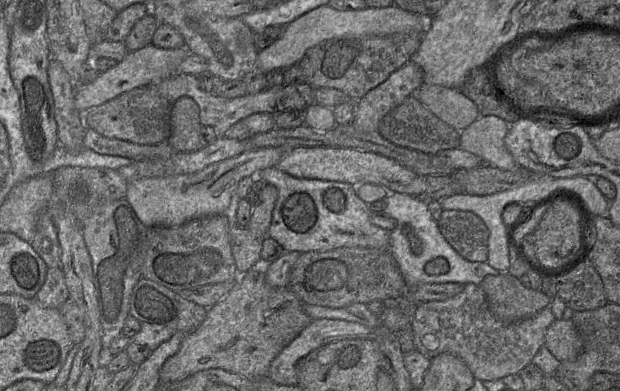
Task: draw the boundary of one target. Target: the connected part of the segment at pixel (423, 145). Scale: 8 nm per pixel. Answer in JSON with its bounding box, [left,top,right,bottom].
[379,96,461,154]

